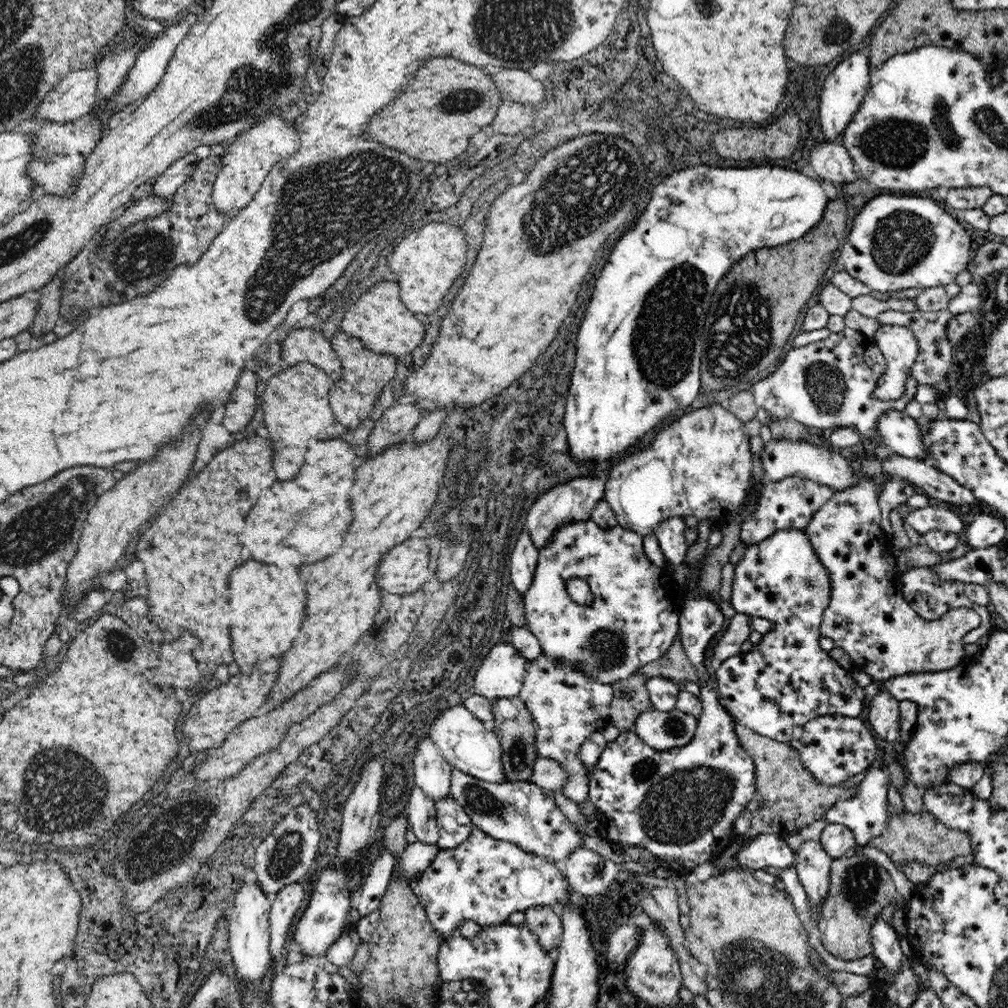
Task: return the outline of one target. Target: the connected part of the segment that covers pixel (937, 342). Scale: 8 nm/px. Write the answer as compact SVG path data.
M949 309L932 312L914 311L902 312L896 310L885 310L878 314L877 319L881 324L896 326L907 326L914 332L914 337L918 340L920 353L916 356L916 362L910 368L910 374L919 384L928 384L937 389L947 387L947 378L952 366L952 345L947 339L947 326L949 320L954 316Z

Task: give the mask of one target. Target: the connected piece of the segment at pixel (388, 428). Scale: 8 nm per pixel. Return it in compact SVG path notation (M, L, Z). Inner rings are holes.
M411 399L387 408L370 430L368 452L370 457L380 454L386 447L406 441L423 416L422 409Z

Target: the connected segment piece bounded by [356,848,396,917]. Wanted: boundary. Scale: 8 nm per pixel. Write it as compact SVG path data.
M384 848L380 856L370 864L369 873L361 882L356 899L356 910L361 917L374 912L381 905L382 897L395 868L395 862L395 856Z

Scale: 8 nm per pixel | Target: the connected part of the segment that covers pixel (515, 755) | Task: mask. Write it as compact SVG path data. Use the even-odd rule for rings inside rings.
M520 696L512 699L497 699L492 701L495 725L492 730L496 733L502 745L503 773L508 781L528 781L537 759L535 747L535 724L528 708Z

